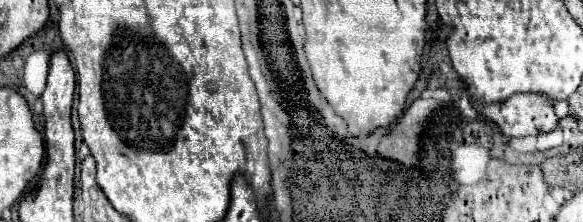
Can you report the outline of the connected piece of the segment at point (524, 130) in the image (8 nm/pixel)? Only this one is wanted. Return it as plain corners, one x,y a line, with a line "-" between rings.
514,94
502,104
478,106
472,104
488,120
496,122
510,138
538,136
558,128
554,102
546,94

